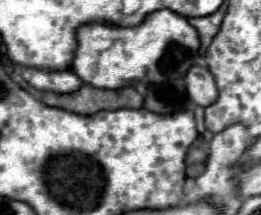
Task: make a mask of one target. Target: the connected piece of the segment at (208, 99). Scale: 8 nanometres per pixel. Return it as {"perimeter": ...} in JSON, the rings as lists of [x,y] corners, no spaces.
{"perimeter":[[[192,65],[188,69],[184,81],[186,81],[186,91],[188,91],[190,101],[194,101],[200,107],[208,107],[218,97],[218,89],[216,89],[214,77],[206,67]]]}

